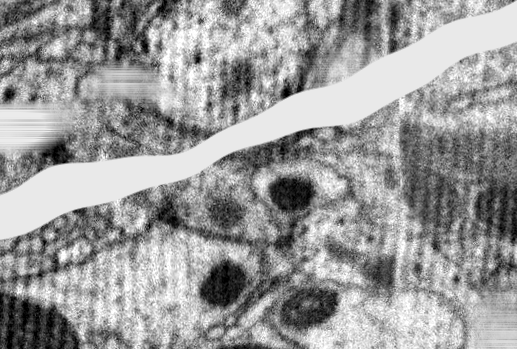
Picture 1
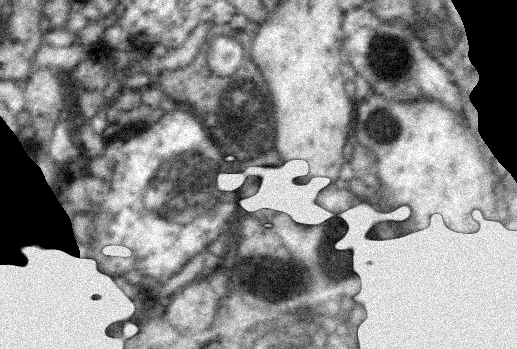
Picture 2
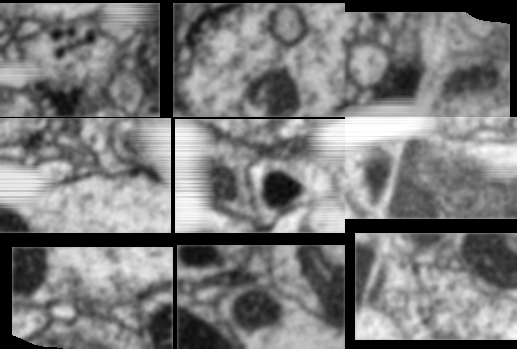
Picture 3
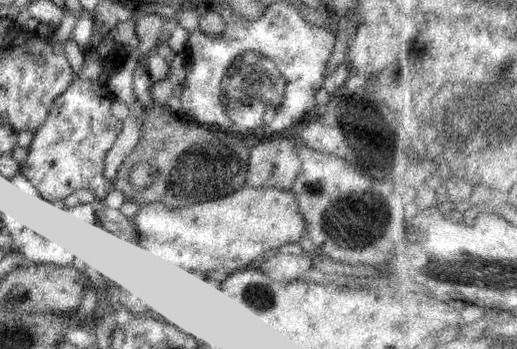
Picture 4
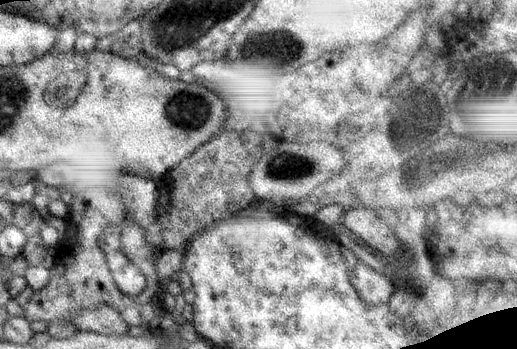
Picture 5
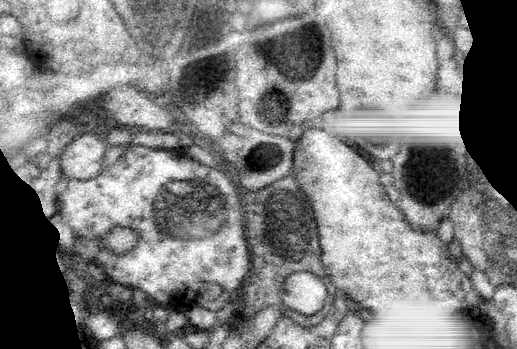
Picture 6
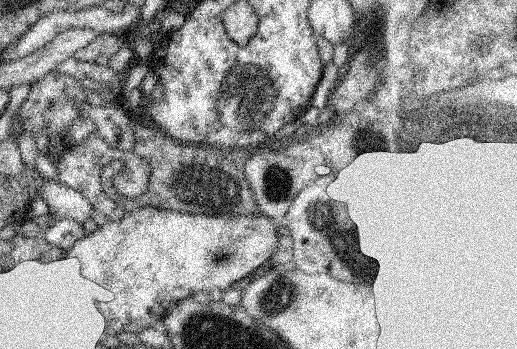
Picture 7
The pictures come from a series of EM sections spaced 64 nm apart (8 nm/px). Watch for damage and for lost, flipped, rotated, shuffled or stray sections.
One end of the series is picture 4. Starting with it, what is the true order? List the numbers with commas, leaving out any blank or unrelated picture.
4, 2, 6, 7, 3, 1, 5

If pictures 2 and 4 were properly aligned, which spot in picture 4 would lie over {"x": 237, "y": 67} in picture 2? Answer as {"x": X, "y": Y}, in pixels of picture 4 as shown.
{"x": 156, "y": 182}

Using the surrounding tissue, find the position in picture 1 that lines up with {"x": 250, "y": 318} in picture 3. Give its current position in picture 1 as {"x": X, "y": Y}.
{"x": 293, "y": 320}

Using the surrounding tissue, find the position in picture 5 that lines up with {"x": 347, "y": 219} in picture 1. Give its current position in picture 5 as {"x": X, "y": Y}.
{"x": 327, "y": 128}

